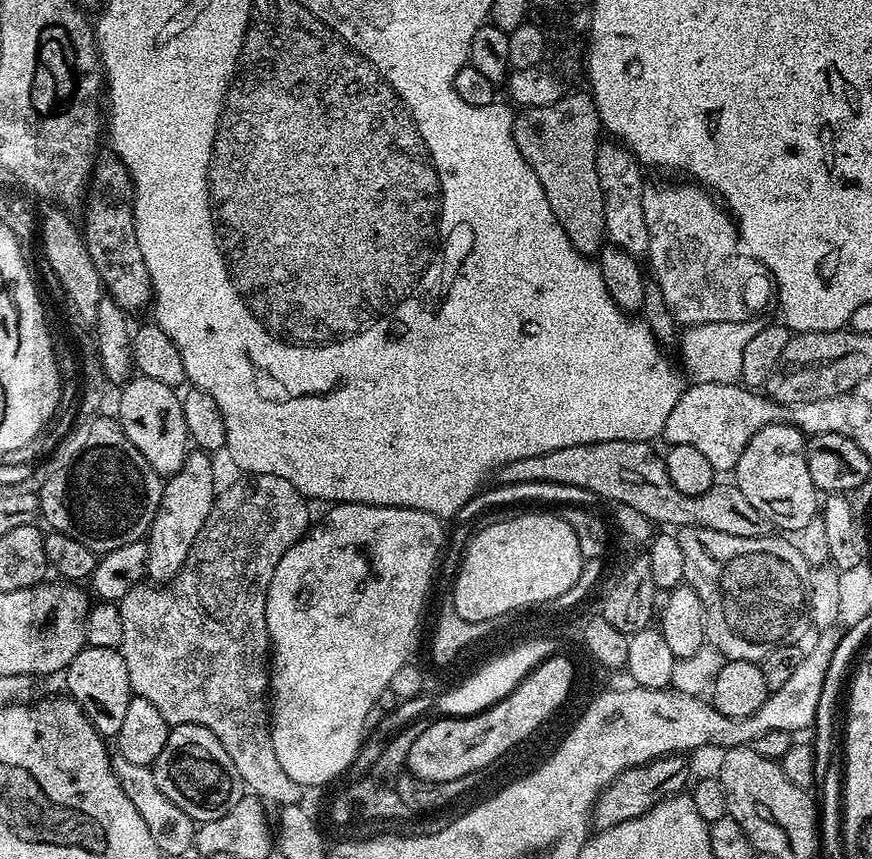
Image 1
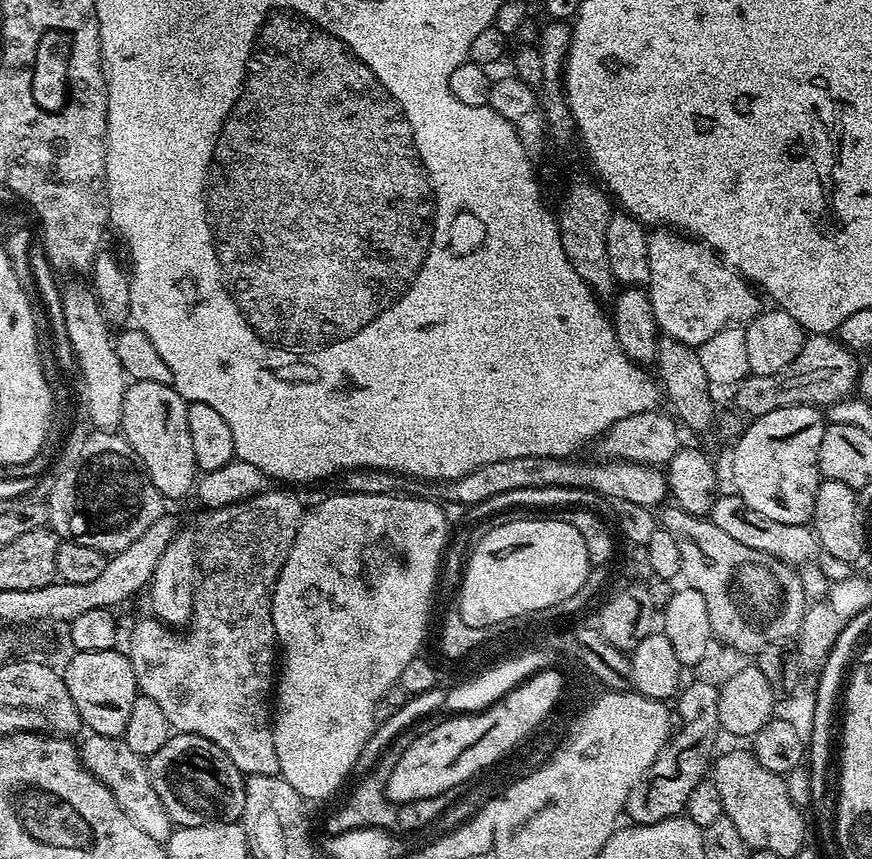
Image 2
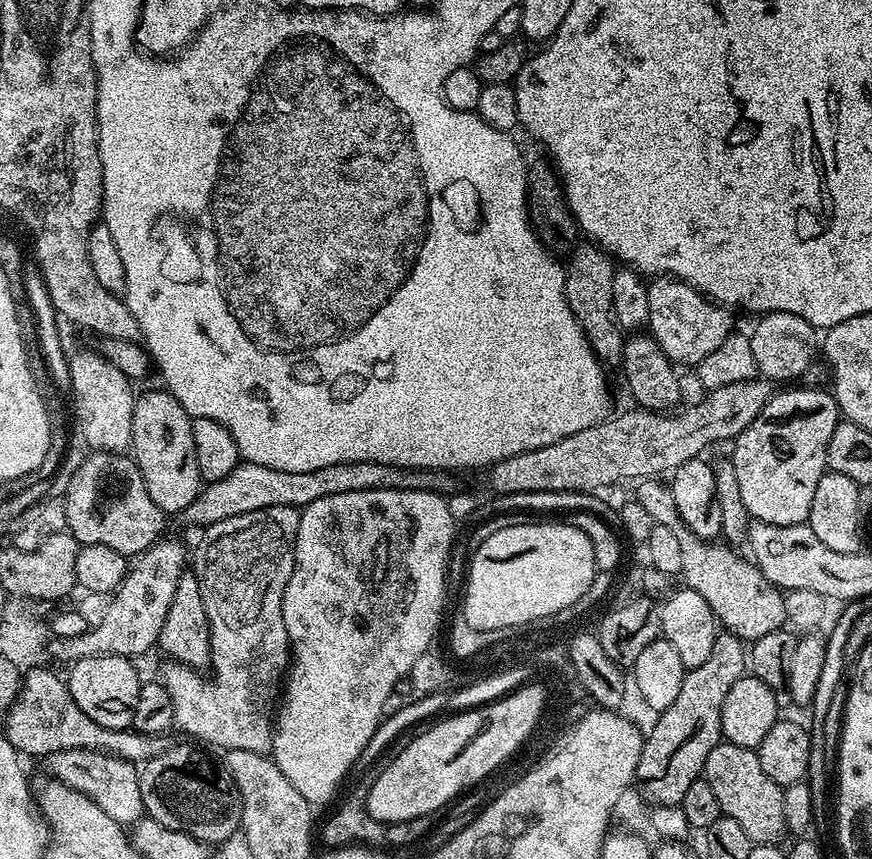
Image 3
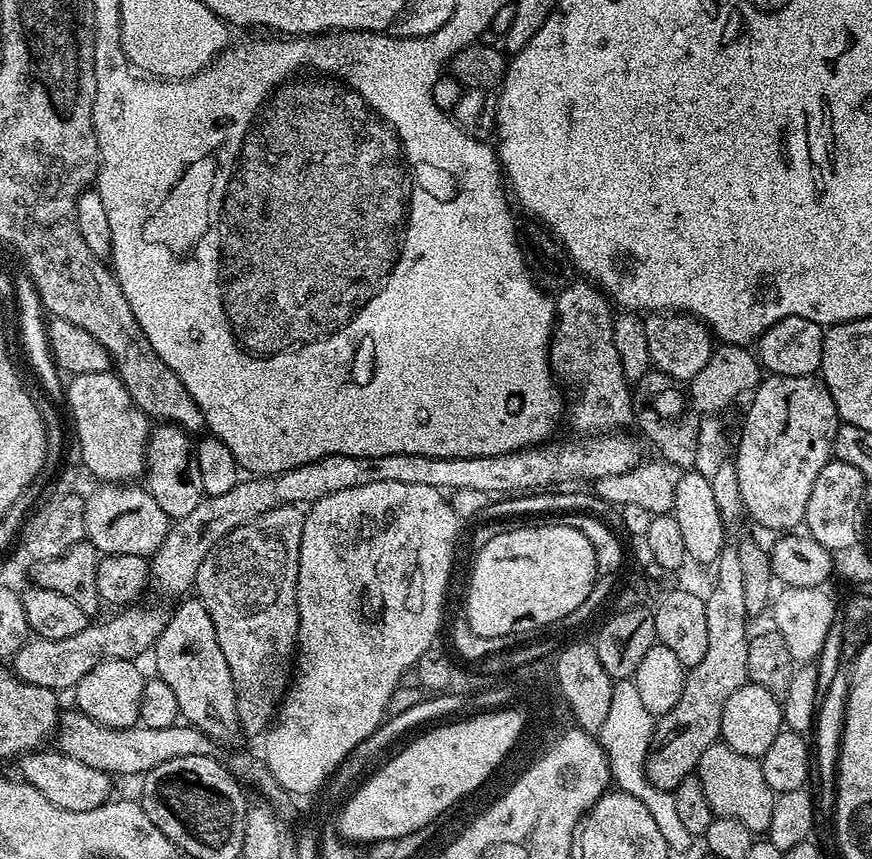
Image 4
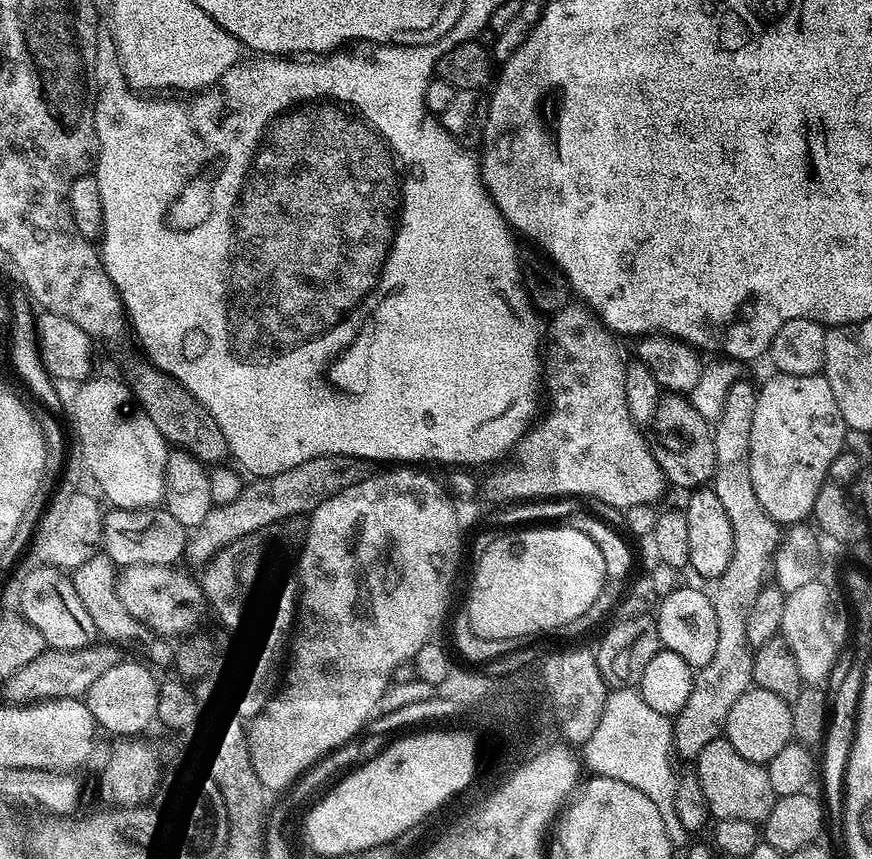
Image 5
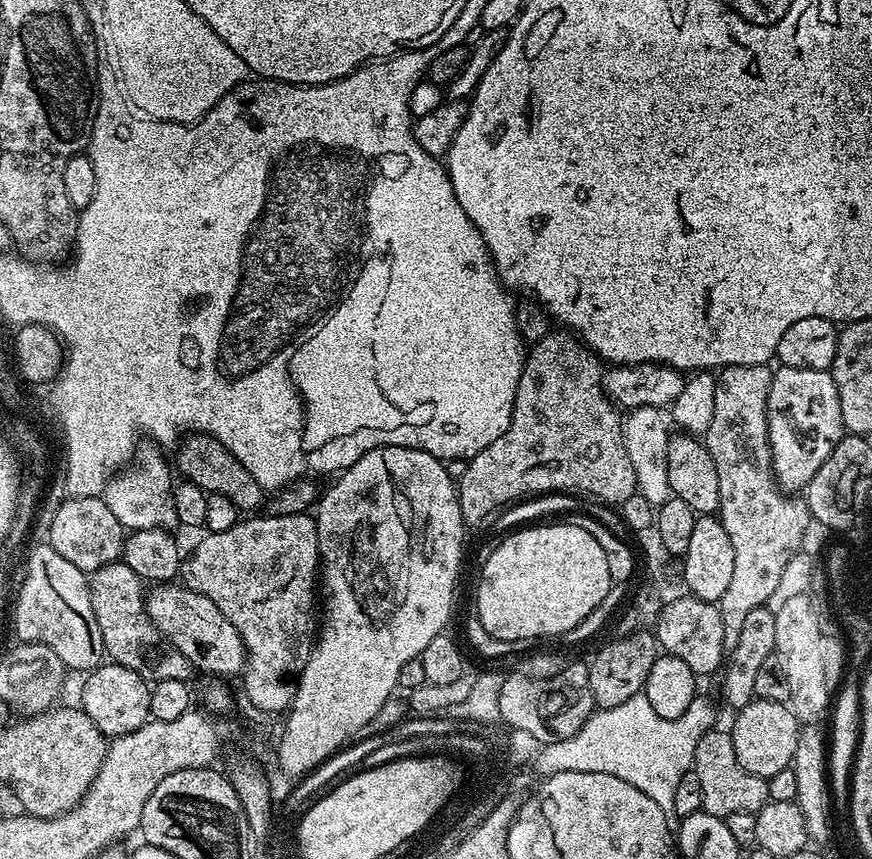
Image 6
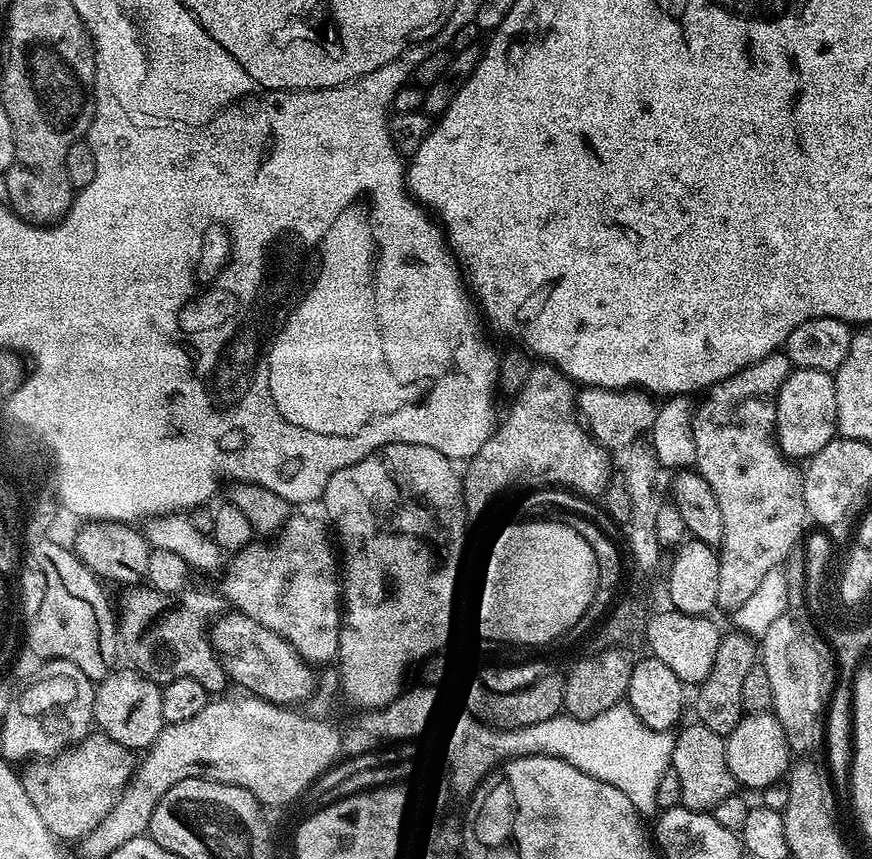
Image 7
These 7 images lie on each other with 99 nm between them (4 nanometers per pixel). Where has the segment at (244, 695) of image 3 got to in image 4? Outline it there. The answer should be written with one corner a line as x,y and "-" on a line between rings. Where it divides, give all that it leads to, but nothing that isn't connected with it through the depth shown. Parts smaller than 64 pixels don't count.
295,504
272,508
266,514
230,530
230,534
223,536
206,558
202,558
202,566
198,566
194,592
206,606
218,634
218,646
222,654
226,654
226,666
230,666
230,678
234,678
236,687
236,713
240,727
252,736
259,737
273,723
274,713
289,687
290,673
294,668
298,634
296,583
304,518
305,513

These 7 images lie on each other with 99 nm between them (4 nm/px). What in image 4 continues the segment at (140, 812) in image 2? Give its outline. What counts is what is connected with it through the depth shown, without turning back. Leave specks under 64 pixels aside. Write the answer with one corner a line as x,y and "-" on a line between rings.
44,751
25,752
23,756
19,757
20,772
18,772
18,776
25,784
46,794
46,798
55,808
85,812
108,803
114,792
114,780
109,773
94,770
94,766
86,766
86,762
78,762
78,758
70,758
61,752

